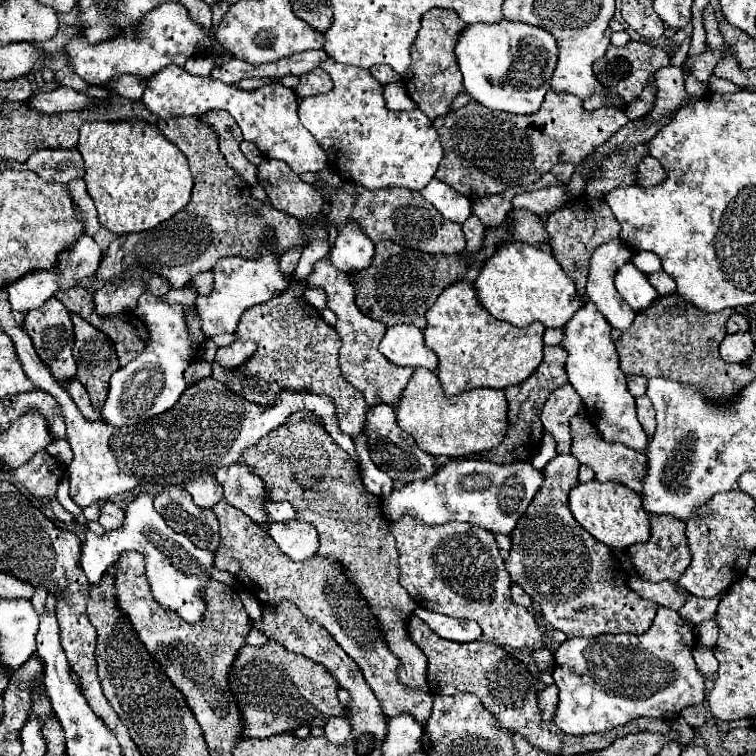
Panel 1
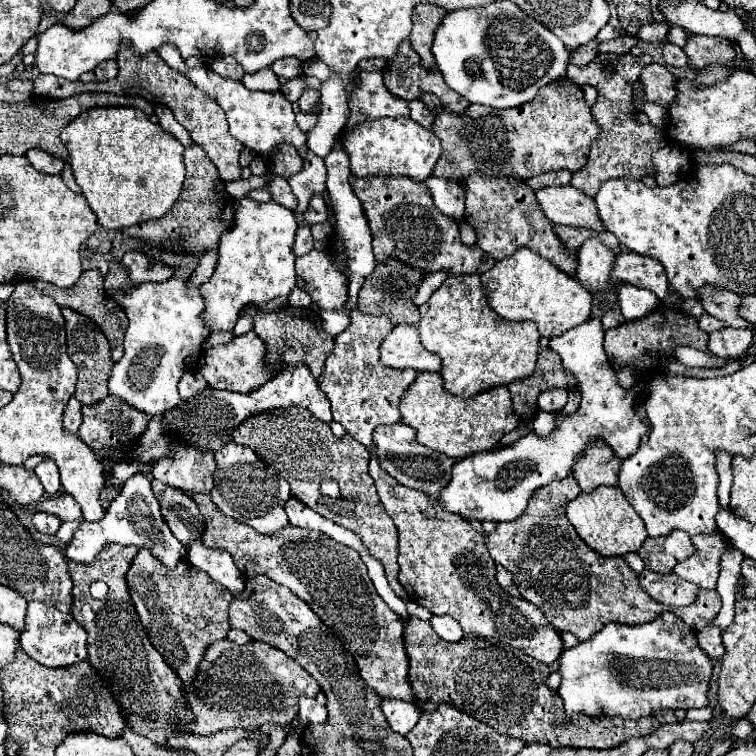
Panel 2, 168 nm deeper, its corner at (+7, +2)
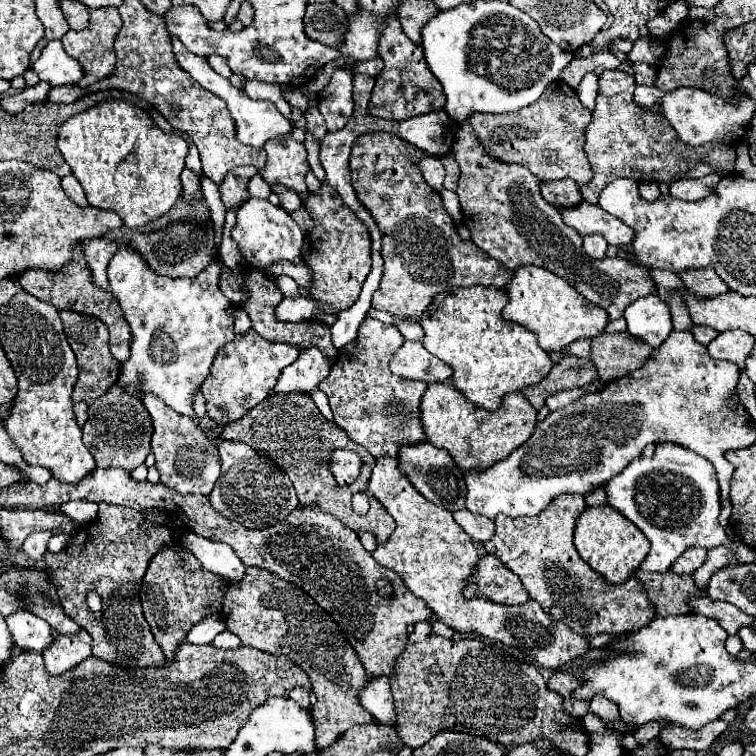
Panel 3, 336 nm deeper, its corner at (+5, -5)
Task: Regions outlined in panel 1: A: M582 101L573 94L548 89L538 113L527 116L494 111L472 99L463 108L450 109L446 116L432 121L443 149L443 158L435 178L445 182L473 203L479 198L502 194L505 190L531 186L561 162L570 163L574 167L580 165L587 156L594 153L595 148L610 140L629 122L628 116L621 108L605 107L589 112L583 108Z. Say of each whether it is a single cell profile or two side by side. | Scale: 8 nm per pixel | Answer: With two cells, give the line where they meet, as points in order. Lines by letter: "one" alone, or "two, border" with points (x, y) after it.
A: one

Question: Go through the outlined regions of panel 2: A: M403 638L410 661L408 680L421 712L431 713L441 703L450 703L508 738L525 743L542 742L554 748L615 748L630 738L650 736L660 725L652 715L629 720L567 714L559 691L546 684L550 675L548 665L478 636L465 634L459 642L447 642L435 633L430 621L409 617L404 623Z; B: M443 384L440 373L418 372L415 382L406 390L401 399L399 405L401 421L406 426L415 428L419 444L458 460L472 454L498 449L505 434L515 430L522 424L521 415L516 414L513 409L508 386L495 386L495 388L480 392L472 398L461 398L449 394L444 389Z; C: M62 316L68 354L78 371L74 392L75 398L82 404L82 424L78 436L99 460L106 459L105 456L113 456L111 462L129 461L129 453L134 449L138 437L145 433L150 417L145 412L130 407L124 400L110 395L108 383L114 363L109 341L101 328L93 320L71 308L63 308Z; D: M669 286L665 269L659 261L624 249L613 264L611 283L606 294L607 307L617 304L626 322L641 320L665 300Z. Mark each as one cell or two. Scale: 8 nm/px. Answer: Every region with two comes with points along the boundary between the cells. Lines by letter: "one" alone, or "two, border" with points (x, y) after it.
A: one
B: one
C: two, border (109, 395), (106, 395), (94, 405), (82, 405)
D: two, border (661, 301), (646, 288), (631, 283), (623, 283), (617, 289), (617, 303)

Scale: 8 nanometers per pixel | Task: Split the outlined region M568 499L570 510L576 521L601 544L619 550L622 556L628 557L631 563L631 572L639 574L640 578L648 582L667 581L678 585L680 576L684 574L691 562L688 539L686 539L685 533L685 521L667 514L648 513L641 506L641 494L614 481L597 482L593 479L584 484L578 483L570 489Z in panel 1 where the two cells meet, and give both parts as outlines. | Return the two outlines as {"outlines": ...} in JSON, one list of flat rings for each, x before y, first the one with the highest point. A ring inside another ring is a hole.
{"outlines":[[[593,479,578,483,568,494,569,507,576,521,601,544,621,553,633,544,645,543,650,538,649,513,641,506,641,494,620,485,619,482,597,482]],[[649,513,651,525,650,538,645,543,633,544,622,551,622,556,630,560,631,572,639,574,648,582,667,581,676,583,691,562,688,539,686,539,685,521,667,514]]]}

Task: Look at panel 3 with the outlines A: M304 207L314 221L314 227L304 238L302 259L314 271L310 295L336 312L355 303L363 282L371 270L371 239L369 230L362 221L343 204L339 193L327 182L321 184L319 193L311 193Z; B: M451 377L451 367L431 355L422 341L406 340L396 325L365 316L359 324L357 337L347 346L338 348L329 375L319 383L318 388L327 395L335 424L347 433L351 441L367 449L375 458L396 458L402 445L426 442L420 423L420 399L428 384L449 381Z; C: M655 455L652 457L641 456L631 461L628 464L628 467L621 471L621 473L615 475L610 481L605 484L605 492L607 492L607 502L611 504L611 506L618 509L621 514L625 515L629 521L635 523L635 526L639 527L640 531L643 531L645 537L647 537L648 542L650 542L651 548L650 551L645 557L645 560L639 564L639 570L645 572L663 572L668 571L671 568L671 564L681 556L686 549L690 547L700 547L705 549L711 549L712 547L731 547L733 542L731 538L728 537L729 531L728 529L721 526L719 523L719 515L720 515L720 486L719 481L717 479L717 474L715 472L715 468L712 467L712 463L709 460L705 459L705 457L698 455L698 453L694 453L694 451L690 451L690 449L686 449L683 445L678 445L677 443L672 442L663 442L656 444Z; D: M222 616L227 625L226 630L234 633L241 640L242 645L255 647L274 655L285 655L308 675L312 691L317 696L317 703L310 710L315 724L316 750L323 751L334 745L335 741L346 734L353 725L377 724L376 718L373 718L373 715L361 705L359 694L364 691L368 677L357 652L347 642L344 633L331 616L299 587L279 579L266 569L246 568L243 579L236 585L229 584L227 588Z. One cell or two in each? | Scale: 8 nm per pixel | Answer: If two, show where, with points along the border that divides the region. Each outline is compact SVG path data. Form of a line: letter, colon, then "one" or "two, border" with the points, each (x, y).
A: one
B: two, border (406, 340), (392, 354), (389, 369), (401, 377), (422, 380), (427, 384)
C: one
D: one

